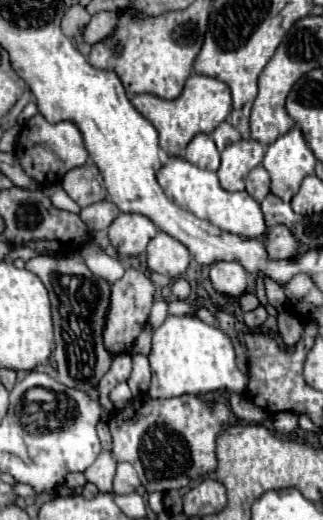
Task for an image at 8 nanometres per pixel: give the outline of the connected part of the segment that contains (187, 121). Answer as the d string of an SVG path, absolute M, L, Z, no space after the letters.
M192 74L186 80L184 90L176 100L162 100L154 94L138 94L130 102L158 130L160 148L170 156L180 156L184 152L184 148L188 146L188 142L196 134L200 134L200 132L210 134L220 122L226 120L226 116L232 110L230 88L224 82L216 80L216 78L200 76L200 74Z

